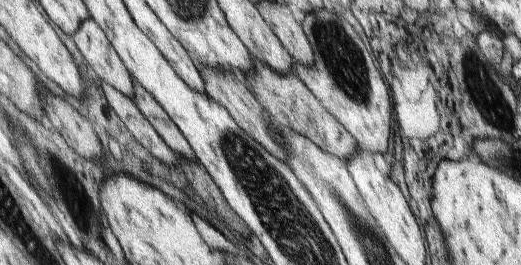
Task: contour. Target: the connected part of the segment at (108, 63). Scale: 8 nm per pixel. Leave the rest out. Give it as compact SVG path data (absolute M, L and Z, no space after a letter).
M93 18L87 19L74 34L73 40L94 72L121 92L135 100L135 78L109 40L104 28Z

